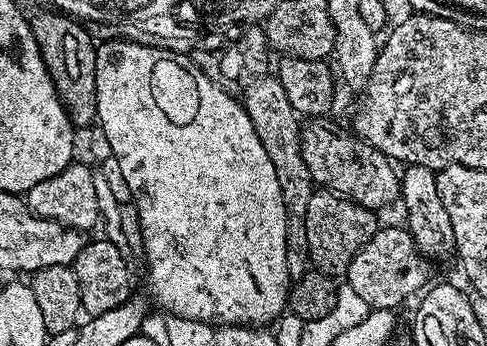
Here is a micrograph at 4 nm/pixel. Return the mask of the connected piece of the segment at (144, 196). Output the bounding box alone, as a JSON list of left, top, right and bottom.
[96,39,292,327]

